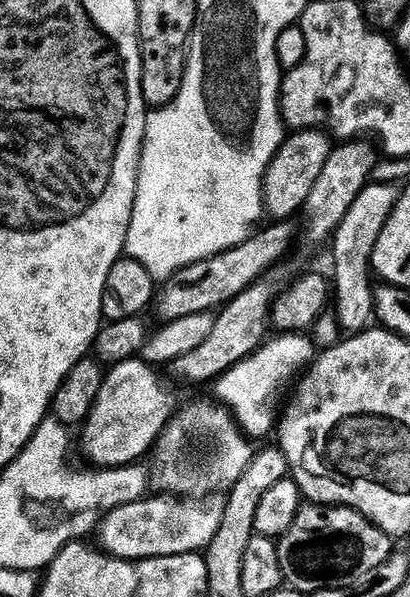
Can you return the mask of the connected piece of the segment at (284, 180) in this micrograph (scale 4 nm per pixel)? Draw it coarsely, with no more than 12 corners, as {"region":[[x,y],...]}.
{"region":[[297,130],[265,176],[268,215],[304,209],[335,144],[325,130]]}

